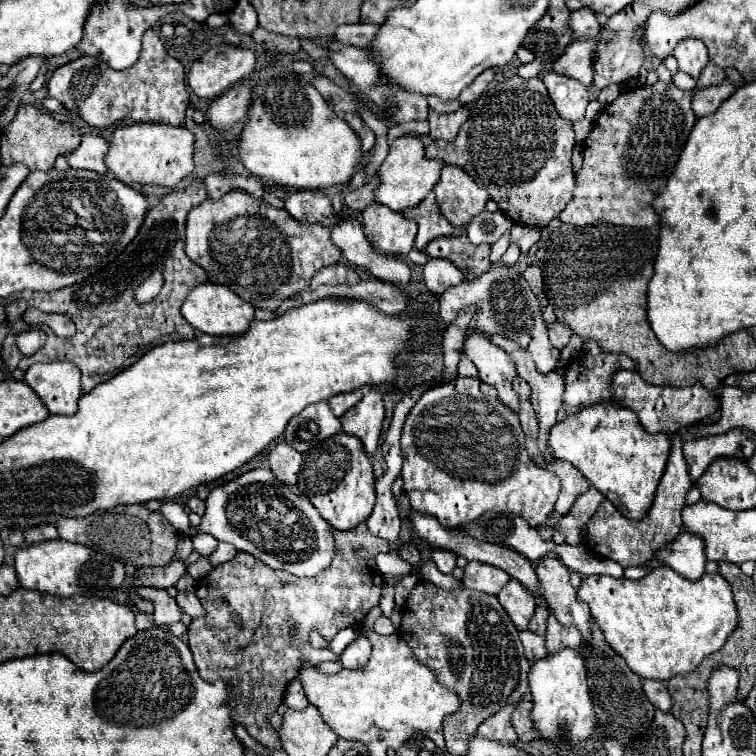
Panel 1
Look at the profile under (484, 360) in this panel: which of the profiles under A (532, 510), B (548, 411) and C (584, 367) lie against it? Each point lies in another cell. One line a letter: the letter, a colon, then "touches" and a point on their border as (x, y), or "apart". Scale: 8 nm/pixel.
A: touches (506, 406)
B: touches (505, 353)
C: apart

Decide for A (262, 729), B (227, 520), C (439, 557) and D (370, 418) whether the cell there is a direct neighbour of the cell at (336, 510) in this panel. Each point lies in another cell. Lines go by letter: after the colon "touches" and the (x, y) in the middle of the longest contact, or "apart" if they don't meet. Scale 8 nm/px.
A: touches (350, 529)
B: touches (314, 507)
C: apart
D: touches (359, 439)

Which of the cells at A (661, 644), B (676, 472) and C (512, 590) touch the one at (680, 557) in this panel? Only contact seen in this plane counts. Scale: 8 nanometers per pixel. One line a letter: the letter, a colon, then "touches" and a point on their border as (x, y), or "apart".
A: touches (681, 574)
B: touches (667, 544)
C: apart

